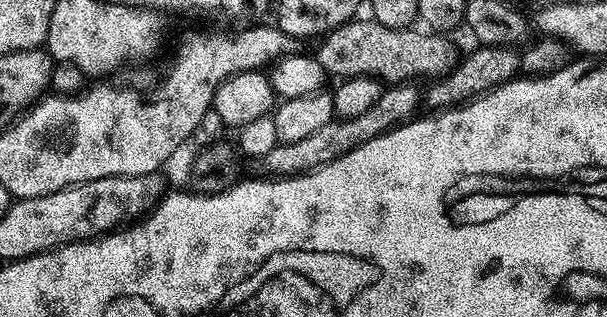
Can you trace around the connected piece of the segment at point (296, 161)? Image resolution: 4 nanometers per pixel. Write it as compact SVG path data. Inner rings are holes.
M414 84L392 85L384 88L379 101L373 103L365 115L347 117L344 119L332 119L325 123L325 127L319 128L309 139L301 139L298 143L288 145L277 144L269 155L254 158L253 165L260 178L278 179L280 177L300 177L302 173L311 173L320 169L323 165L333 163L333 159L341 159L349 151L369 143L369 139L377 139L383 133L388 133L396 125L404 124L412 116L411 113L418 105L421 105L421 93L415 90ZM411 113L411 114L410 114Z

